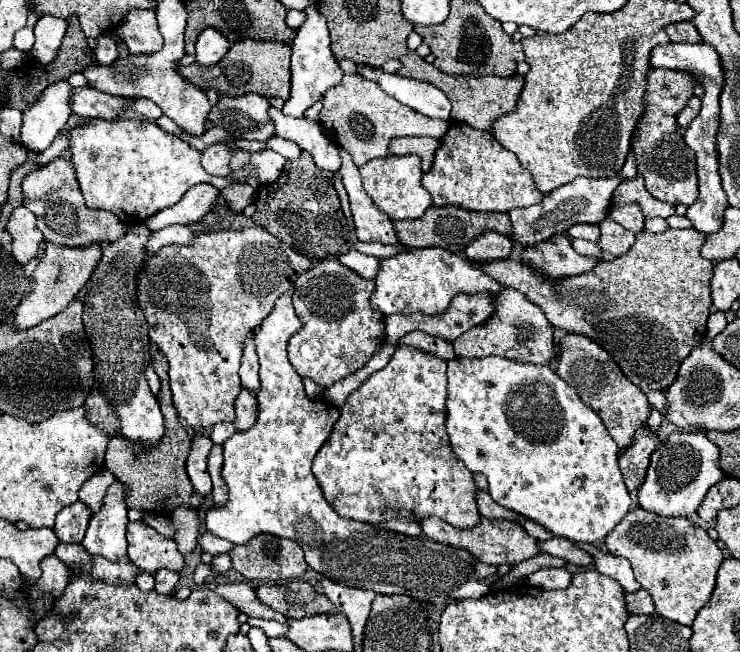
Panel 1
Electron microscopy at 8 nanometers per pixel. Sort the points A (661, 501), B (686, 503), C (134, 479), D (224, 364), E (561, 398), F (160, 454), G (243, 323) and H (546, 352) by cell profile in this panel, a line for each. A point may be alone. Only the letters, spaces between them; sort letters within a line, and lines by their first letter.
A B
C F
D G
E
H

